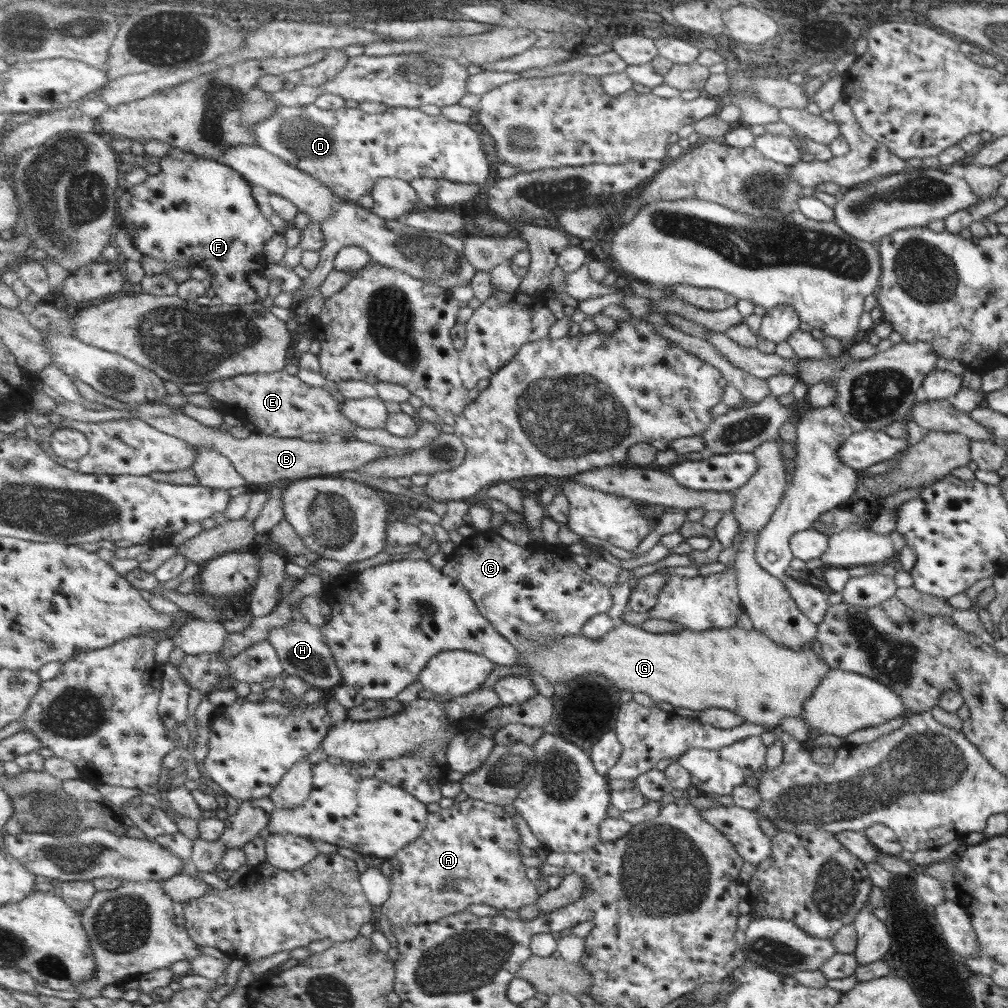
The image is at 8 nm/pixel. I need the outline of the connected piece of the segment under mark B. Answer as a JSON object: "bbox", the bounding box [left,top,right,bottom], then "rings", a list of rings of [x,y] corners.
{"bbox":[133,402,412,484],"rings":[[[158,402],[140,403],[133,411],[138,418],[152,424],[166,434],[177,436],[197,448],[206,446],[212,450],[222,452],[228,456],[240,473],[246,477],[248,484],[271,484],[276,480],[300,480],[308,477],[336,476],[348,470],[360,469],[362,465],[392,456],[407,456],[412,454],[412,449],[394,449],[372,442],[361,441],[352,438],[350,441],[344,440],[319,440],[309,441],[308,438],[284,438],[272,436],[262,432],[253,432],[248,438],[238,438],[231,433],[230,429],[224,431],[218,427],[211,427],[193,416],[180,410],[180,407],[168,406],[168,404]]]}

